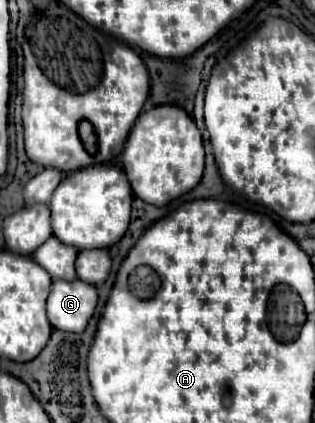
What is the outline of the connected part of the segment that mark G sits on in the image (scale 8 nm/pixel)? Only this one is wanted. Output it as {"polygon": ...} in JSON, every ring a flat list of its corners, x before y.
{"polygon":[[79,278,71,282,55,280,51,286,51,294,47,298,47,318,53,324,53,328,59,328,63,332,83,332,87,328,89,318,93,316,95,306,97,306,97,288,93,284,87,284]]}

